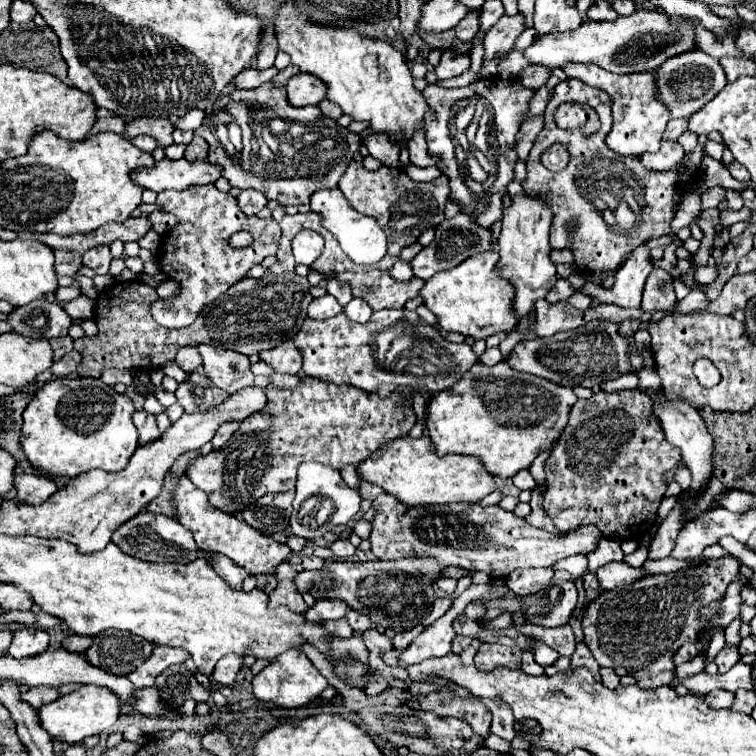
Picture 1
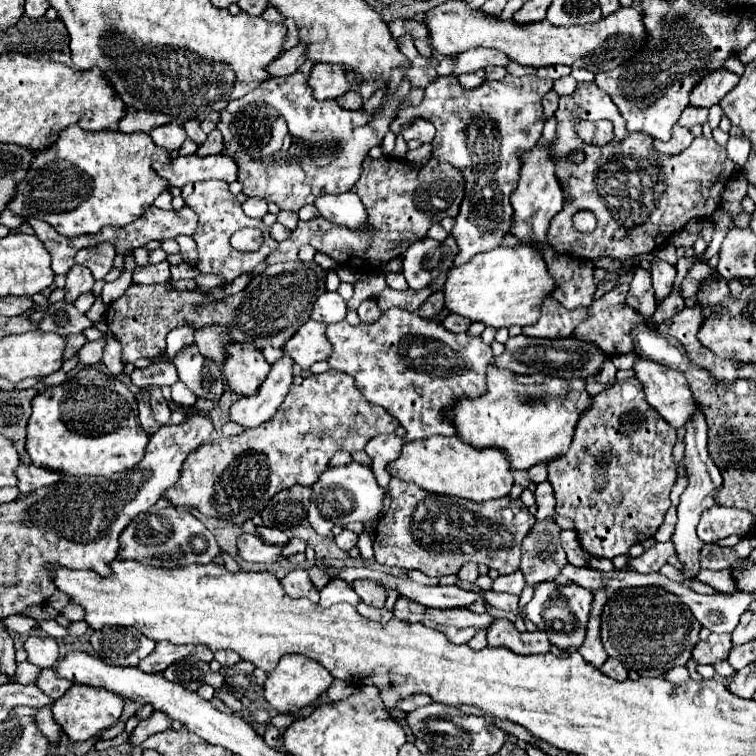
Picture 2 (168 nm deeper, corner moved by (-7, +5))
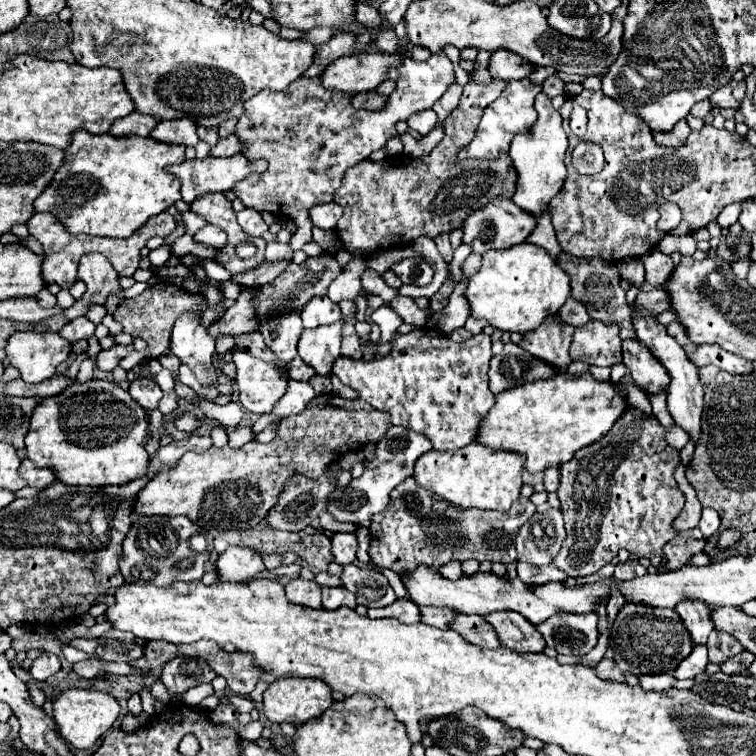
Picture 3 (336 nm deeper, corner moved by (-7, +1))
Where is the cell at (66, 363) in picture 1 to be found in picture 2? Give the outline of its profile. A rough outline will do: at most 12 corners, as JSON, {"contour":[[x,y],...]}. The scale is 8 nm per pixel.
{"contour":[[87,342],[79,350],[83,366],[99,366],[107,342]]}

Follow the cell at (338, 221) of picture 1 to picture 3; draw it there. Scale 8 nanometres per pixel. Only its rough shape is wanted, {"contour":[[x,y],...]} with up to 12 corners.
{"contour":[[319,204],[311,208],[311,220],[323,230],[335,228],[343,206]]}

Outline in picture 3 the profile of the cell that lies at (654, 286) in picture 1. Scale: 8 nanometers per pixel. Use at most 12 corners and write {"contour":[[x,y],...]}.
{"contour":[[659,250],[643,254],[645,280],[661,288],[675,266]]}

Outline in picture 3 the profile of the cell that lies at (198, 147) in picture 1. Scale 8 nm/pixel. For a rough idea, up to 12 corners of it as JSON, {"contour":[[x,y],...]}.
{"contour":[[237,136],[221,138],[209,156],[233,156],[243,150]]}

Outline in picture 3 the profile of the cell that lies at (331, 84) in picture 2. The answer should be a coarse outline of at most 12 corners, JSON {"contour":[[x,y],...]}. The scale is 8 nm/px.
{"contour":[[357,52],[331,62],[321,80],[345,94],[375,90],[397,52]]}

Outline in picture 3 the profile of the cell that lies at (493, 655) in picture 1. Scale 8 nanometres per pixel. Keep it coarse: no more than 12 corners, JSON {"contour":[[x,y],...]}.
{"contour":[[517,612],[485,619],[499,642],[515,652],[543,652],[535,626]]}

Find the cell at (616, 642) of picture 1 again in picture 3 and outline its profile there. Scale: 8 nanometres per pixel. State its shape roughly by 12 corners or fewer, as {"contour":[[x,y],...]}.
{"contour":[[627,602],[609,628],[623,672],[673,672],[691,654],[675,610]]}

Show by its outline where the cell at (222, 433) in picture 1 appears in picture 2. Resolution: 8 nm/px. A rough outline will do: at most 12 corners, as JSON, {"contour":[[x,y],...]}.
{"contour":[[283,356],[255,398],[239,398],[231,420],[255,428],[277,412],[293,384]]}

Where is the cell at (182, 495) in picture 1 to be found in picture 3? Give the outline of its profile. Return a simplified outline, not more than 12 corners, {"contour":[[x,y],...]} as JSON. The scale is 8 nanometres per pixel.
{"contour":[[229,546],[217,560],[221,580],[245,582],[265,570],[257,550]]}

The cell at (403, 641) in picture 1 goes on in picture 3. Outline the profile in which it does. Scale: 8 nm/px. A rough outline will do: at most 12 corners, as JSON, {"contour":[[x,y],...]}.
{"contour":[[409,598],[395,600],[371,618],[397,618],[403,624],[421,622],[419,606]]}

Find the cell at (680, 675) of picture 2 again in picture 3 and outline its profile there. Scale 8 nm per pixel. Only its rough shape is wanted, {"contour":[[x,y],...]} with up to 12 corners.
{"contour":[[673,674],[641,676],[643,690],[669,690]]}

